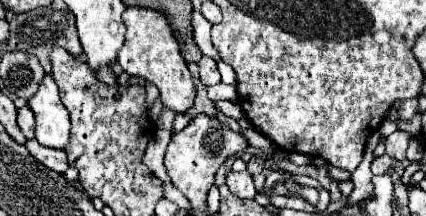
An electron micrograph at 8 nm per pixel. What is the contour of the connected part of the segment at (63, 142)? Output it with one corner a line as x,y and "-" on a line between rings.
45,76
37,94
29,100
29,108
35,112
35,138
47,148
67,148
71,120
67,108
59,100
57,84
51,76

